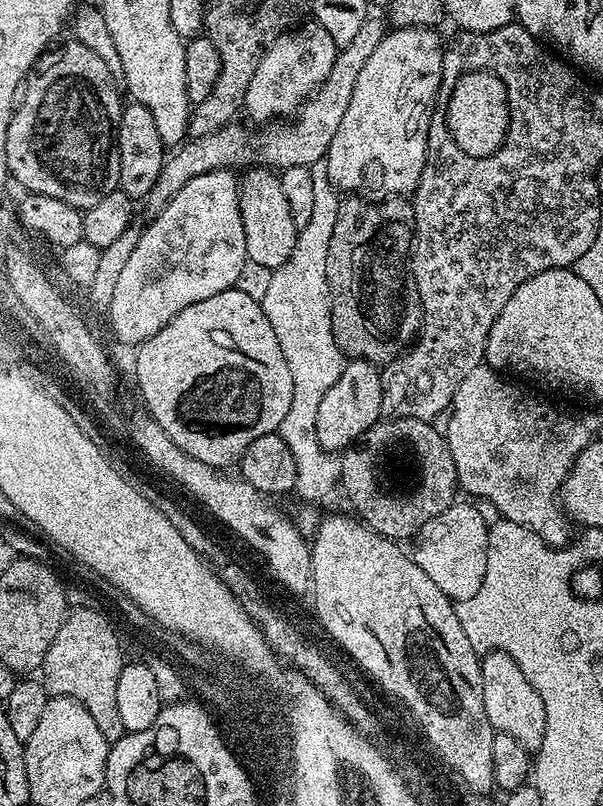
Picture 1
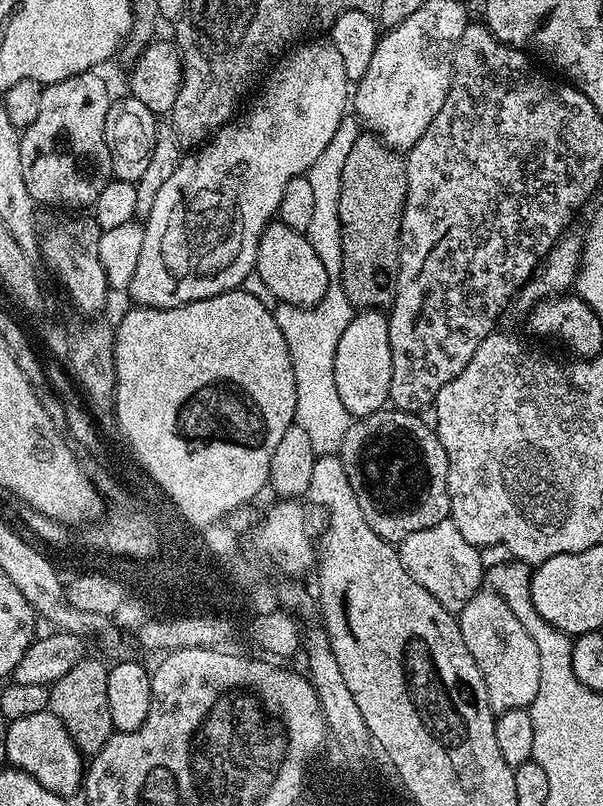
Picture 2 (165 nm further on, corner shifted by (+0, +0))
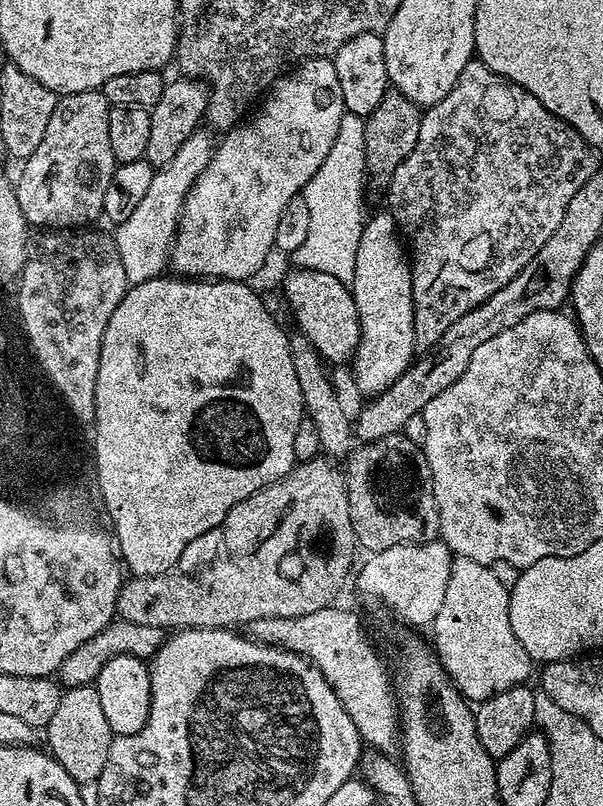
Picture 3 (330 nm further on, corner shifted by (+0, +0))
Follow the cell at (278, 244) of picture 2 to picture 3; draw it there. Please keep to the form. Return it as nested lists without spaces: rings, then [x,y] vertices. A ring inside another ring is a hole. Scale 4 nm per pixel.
[[[301,266],[293,269],[284,280],[284,300],[300,327],[297,328],[299,335],[307,338],[329,365],[351,361],[360,337],[360,319],[349,285],[338,282],[329,272]]]

